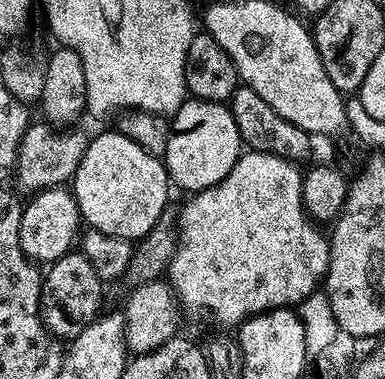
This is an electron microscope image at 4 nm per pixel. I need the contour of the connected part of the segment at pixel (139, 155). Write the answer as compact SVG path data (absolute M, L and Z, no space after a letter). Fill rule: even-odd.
M114 129L87 142L86 152L83 153L83 159L72 180L72 194L78 203L81 222L89 230L131 241L143 239L155 227L160 216L167 210L166 202L170 199L170 191L172 192L172 184L165 162L157 155L149 155L140 149L136 141L119 135Z

